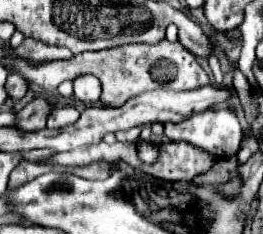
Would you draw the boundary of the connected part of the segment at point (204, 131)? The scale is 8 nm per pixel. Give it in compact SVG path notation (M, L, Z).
M206 109L180 123L164 123L164 133L174 141L198 145L216 157L236 155L242 141L238 117L230 109Z

